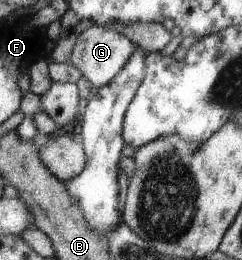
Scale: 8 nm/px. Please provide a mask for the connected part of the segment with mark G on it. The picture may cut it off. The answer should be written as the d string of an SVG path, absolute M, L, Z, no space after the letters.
M100 24L88 28L79 35L68 62L79 68L84 78L92 82L92 86L99 89L110 84L124 70L136 49L137 46L127 35L120 34L119 31L108 29Z

